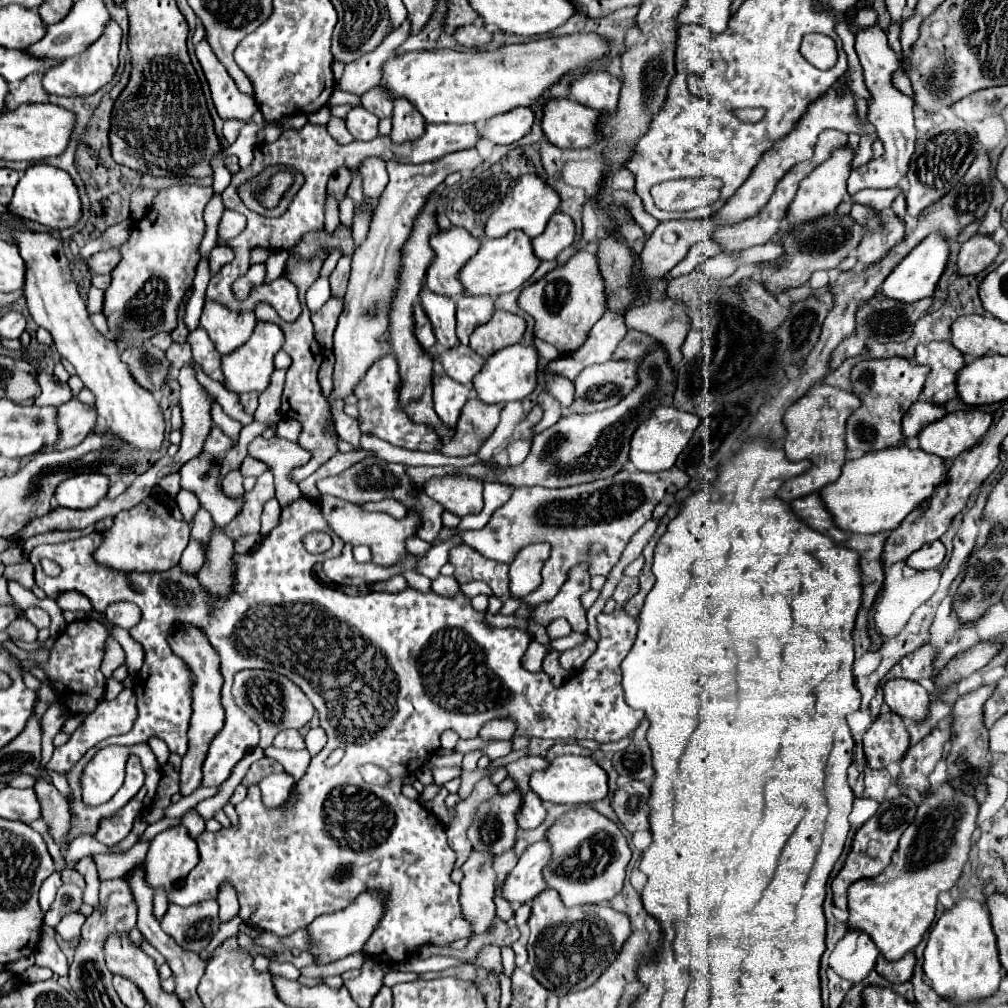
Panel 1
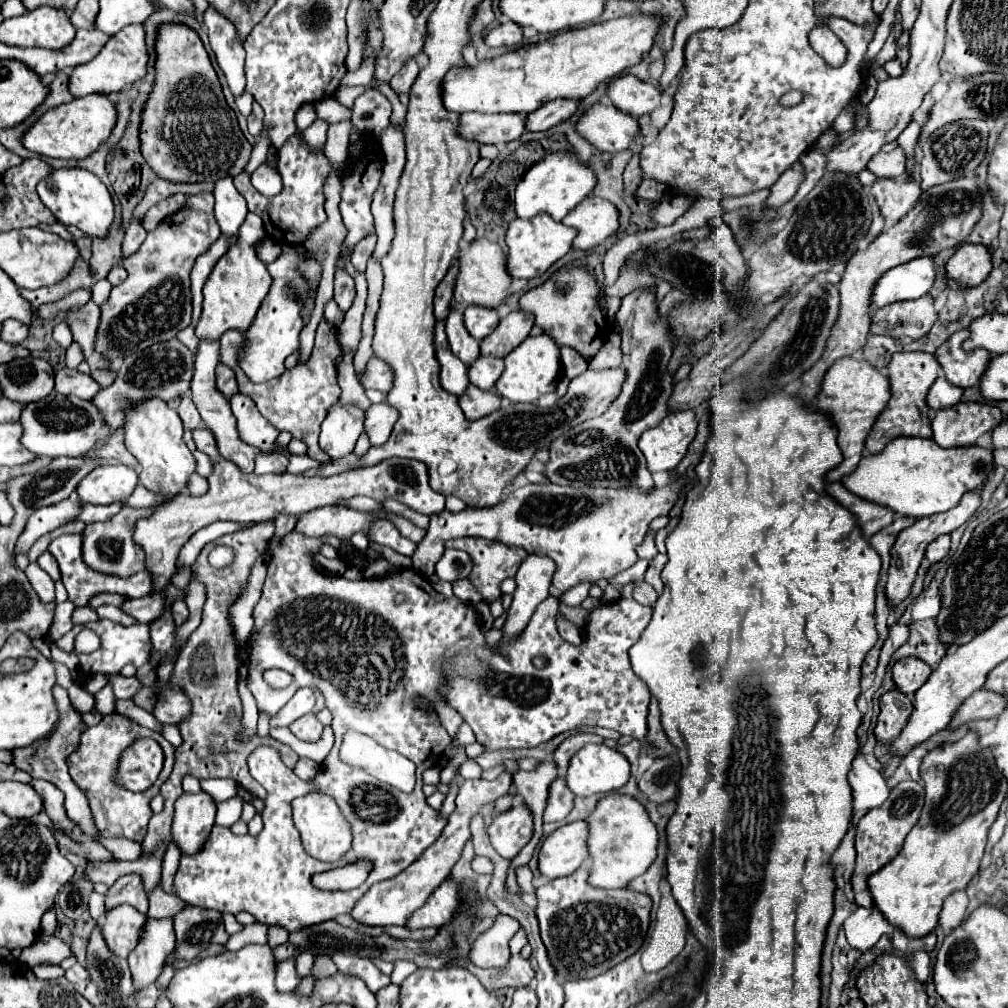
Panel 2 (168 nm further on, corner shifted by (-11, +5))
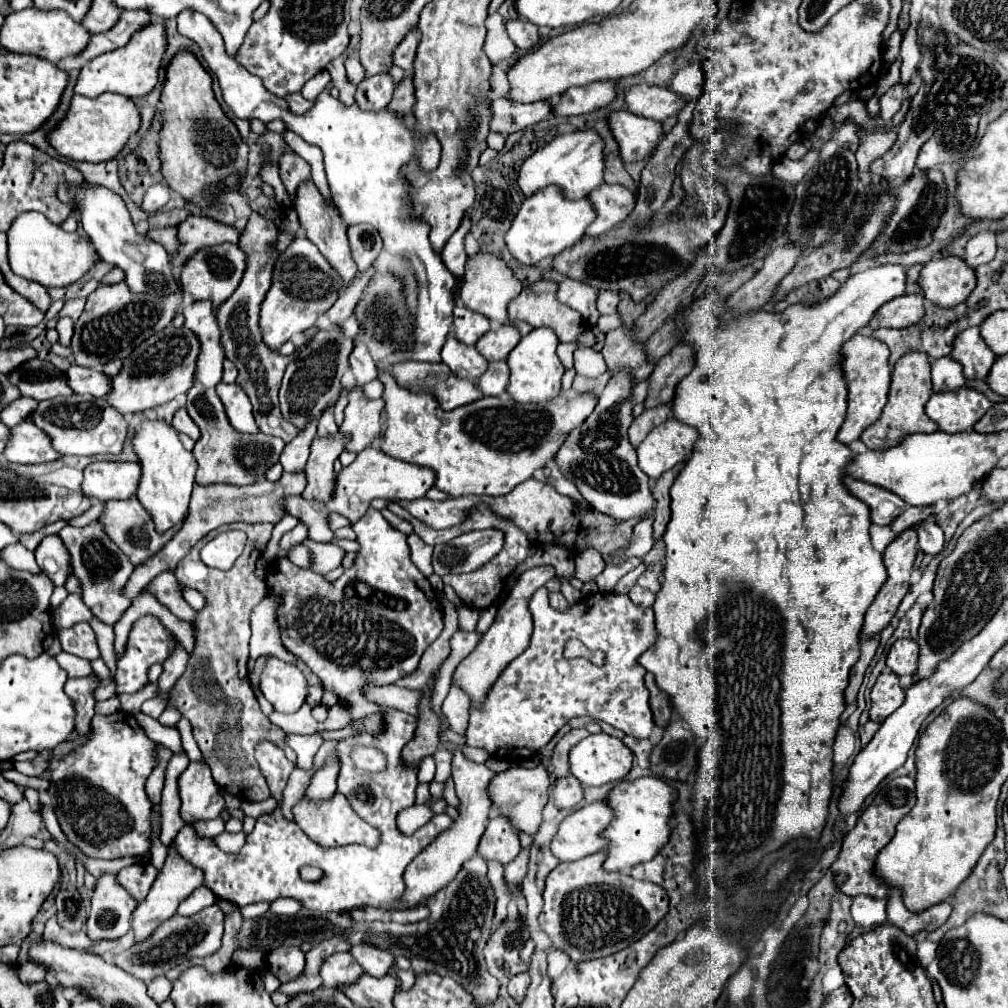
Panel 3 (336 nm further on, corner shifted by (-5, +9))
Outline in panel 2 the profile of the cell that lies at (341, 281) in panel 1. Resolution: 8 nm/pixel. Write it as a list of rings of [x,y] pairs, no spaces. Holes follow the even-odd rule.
[[[368,235],[368,237],[364,237],[362,241],[356,243],[356,247],[354,247],[350,259],[352,259],[352,265],[354,265],[360,273],[366,271],[366,263],[368,263],[370,255],[374,253],[374,247],[376,247],[376,235]]]

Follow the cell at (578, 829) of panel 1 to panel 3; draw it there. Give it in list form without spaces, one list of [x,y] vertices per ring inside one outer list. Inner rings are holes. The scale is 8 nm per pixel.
[[[642,777],[636,781],[620,781],[608,795],[608,805],[614,811],[610,825],[604,829],[602,837],[608,841],[604,869],[612,871],[630,871],[634,865],[654,859],[658,849],[666,845],[670,829],[668,819],[672,815],[672,803],[676,801],[676,791],[662,779]]]

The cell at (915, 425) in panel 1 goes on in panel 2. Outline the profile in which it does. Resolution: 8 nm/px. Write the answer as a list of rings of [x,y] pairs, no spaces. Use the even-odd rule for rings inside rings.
[[[940,375],[934,385],[930,387],[928,393],[928,405],[932,409],[942,409],[942,407],[950,407],[952,403],[958,403],[962,399],[964,389],[952,385],[944,375]]]

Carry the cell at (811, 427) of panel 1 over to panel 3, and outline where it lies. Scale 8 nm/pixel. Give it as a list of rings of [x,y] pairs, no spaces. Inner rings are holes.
[[[854,335],[850,341],[844,343],[840,355],[842,355],[840,369],[842,369],[846,385],[848,385],[848,413],[846,413],[846,421],[842,423],[842,427],[838,431],[838,441],[844,445],[850,445],[852,441],[860,439],[862,431],[880,417],[880,413],[888,401],[892,369],[888,365],[888,355],[890,355],[888,347],[872,337]]]

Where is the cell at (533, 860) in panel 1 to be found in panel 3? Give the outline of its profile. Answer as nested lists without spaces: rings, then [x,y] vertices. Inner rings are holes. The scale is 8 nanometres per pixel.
[[[606,803],[584,805],[582,809],[570,813],[558,827],[550,849],[560,861],[578,861],[586,855],[598,853],[606,847],[600,833],[610,823],[612,809]]]

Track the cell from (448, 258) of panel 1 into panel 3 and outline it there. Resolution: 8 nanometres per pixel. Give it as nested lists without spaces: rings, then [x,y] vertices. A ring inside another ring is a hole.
[[[478,251],[474,257],[468,257],[464,281],[462,281],[462,287],[460,287],[460,299],[468,309],[486,315],[490,321],[504,323],[508,319],[506,317],[506,305],[520,291],[522,291],[522,283],[514,277],[510,267],[500,257],[496,257],[488,251]]]

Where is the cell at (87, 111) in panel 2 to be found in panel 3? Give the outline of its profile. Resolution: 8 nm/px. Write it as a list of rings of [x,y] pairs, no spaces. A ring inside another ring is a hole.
[[[102,93],[94,99],[74,95],[68,113],[48,133],[46,139],[66,159],[100,163],[100,161],[112,159],[124,147],[128,137],[136,133],[138,125],[140,125],[138,107],[128,97],[122,97],[116,93]]]

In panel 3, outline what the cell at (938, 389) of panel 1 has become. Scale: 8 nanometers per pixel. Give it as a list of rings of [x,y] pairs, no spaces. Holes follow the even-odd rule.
[[[970,327],[958,333],[950,357],[962,365],[966,379],[984,379],[996,359],[994,351],[982,341],[978,327]]]

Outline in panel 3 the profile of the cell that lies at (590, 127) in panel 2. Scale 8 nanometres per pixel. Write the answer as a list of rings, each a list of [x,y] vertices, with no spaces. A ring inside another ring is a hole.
[[[612,111],[608,115],[608,125],[618,141],[618,149],[624,161],[640,161],[644,159],[652,147],[656,145],[662,127],[658,121],[638,117],[630,111]]]

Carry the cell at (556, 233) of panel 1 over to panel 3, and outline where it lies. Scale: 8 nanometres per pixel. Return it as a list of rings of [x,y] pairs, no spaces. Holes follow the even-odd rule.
[[[606,183],[594,189],[588,195],[588,201],[594,205],[596,219],[590,223],[590,229],[586,229],[586,235],[610,231],[612,227],[620,225],[636,205],[634,195],[626,187]]]

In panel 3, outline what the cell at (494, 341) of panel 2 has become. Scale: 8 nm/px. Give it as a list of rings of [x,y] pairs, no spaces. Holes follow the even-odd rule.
[[[508,323],[500,325],[496,331],[488,331],[480,341],[476,343],[476,349],[488,359],[488,361],[502,361],[508,357],[508,353],[518,345],[520,331]]]

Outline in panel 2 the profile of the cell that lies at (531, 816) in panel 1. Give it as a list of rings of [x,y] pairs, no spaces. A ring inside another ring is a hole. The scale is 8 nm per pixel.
[[[558,777],[552,783],[552,793],[548,797],[548,805],[544,811],[544,821],[562,821],[574,809],[574,793],[566,785],[566,777]]]

